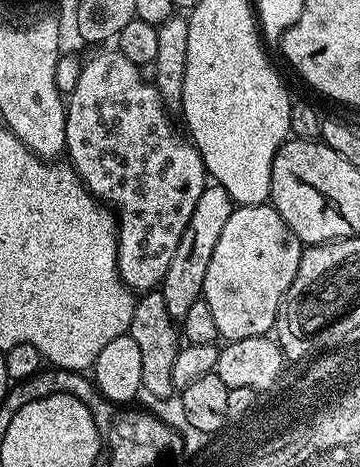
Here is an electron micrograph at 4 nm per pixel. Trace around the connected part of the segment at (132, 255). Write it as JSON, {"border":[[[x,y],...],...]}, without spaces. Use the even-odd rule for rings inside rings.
{"border":[[[97,49],[90,59],[86,58],[81,64],[79,82],[75,84],[75,89],[67,99],[65,109],[65,151],[68,162],[74,171],[85,184],[86,189],[94,197],[108,205],[117,216],[117,272],[121,275],[121,281],[134,293],[144,293],[160,288],[163,277],[171,265],[171,256],[175,253],[175,248],[179,246],[179,241],[191,221],[191,213],[195,213],[195,204],[199,202],[199,197],[203,194],[203,189],[207,185],[207,172],[203,165],[203,157],[192,142],[180,130],[173,128],[173,119],[169,116],[170,108],[161,99],[161,94],[157,92],[157,84],[145,79],[142,68],[123,57],[123,53],[116,49]]]}

